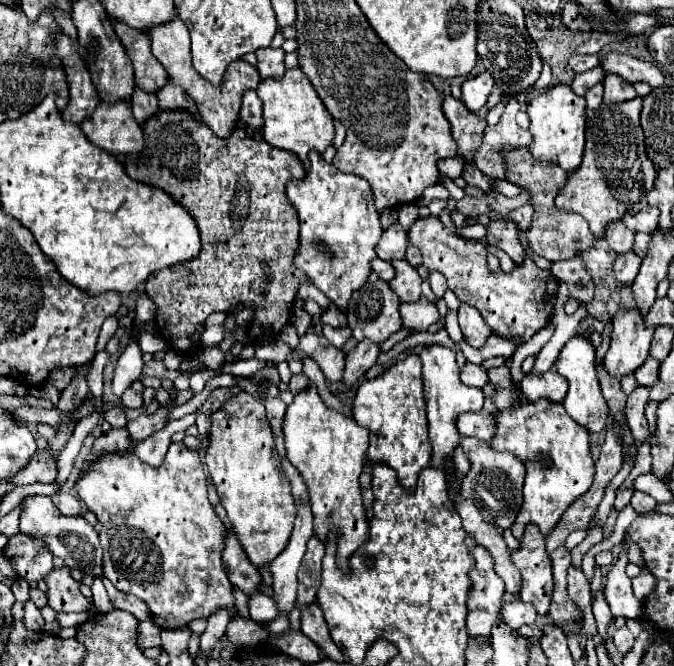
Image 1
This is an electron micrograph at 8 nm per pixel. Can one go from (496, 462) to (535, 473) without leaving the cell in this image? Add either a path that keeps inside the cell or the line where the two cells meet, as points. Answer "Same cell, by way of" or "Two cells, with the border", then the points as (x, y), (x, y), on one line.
Two cells, with the border (489, 442), (494, 451), (512, 453), (512, 455), (521, 459), (526, 466), (522, 508), (511, 529)

